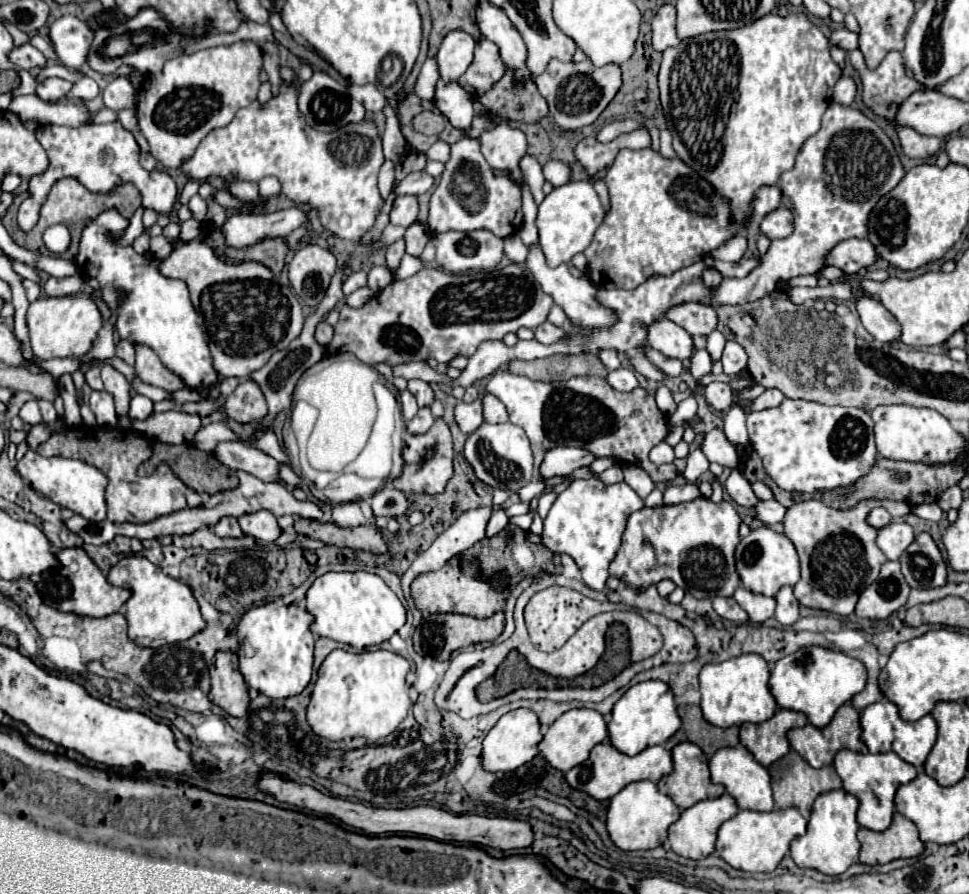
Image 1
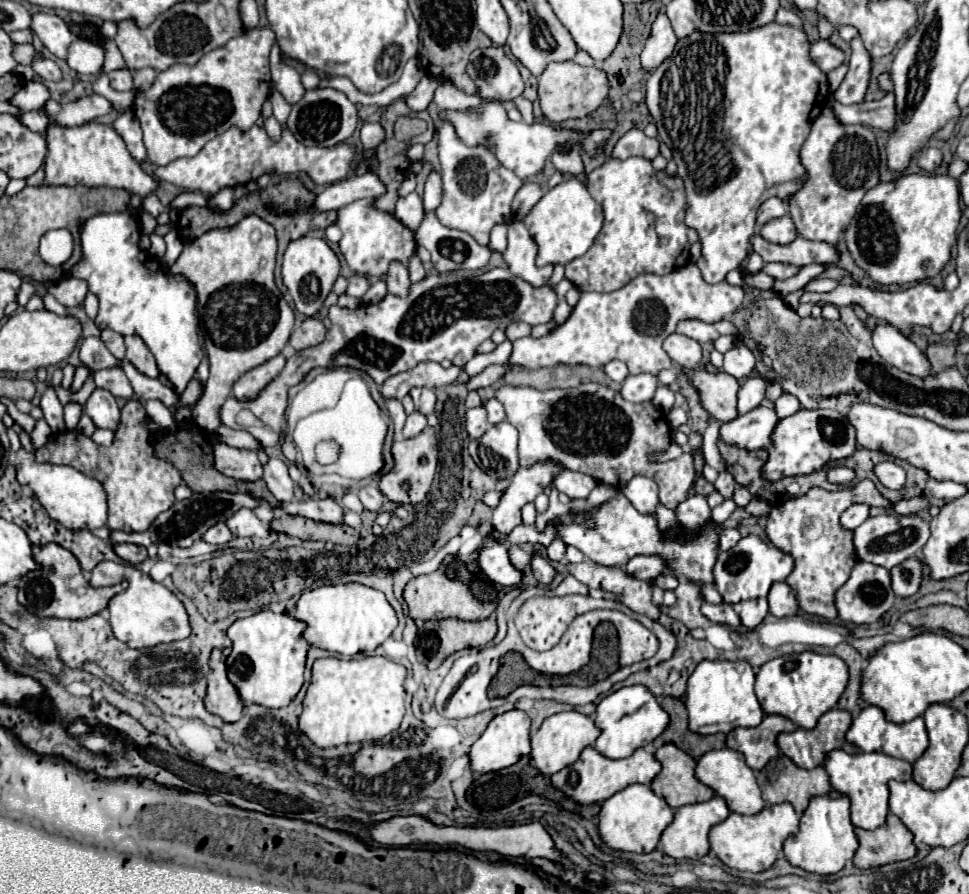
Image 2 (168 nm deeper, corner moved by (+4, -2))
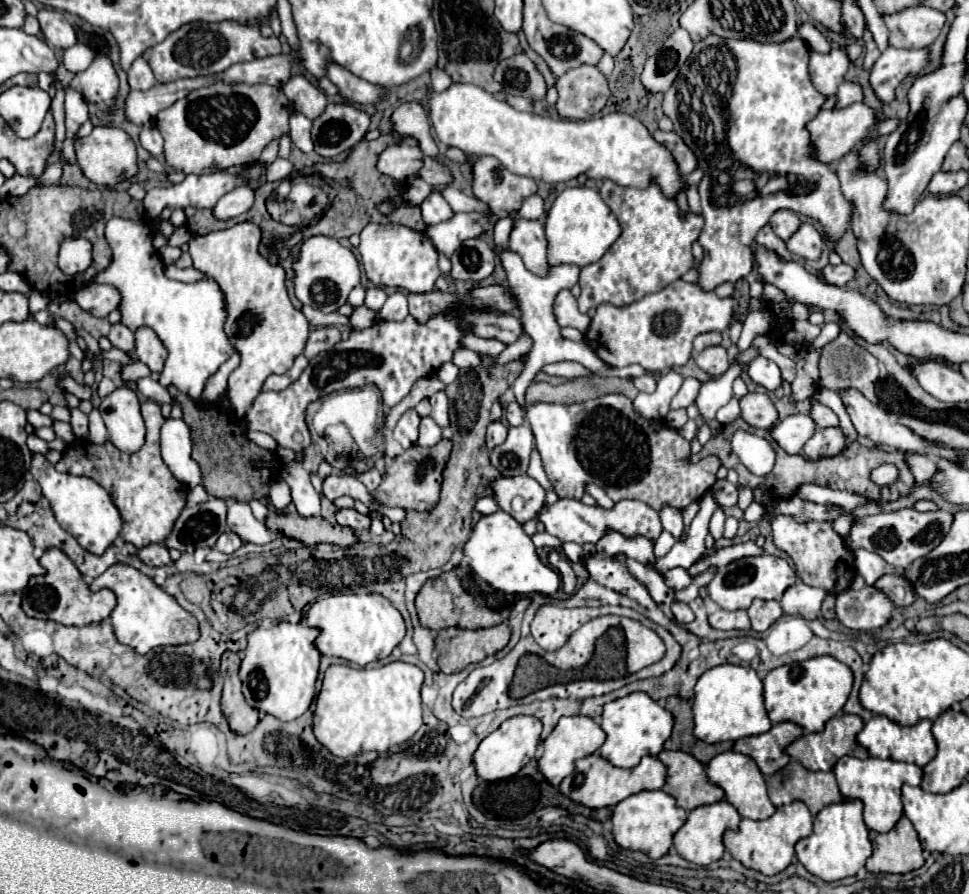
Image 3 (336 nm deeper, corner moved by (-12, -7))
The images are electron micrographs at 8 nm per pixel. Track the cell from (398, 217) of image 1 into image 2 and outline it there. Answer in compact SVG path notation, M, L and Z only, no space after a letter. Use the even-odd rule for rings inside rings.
M410 192L408 196L400 198L396 204L396 212L394 216L408 226L410 230L416 230L420 226L420 222L424 220L424 204L422 198L416 192Z

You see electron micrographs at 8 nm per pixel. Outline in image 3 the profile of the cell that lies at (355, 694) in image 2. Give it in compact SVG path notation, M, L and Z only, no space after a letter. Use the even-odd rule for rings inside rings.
M402 661L364 669L330 665L326 669L322 689L316 699L316 739L336 757L350 757L362 751L384 753L390 747L408 741L422 725L422 681L422 669Z

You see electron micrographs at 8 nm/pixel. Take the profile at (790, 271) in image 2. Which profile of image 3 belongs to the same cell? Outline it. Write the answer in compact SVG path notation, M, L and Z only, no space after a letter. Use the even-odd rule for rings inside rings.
M844 263L838 265L838 267L826 265L824 269L820 269L820 275L826 283L836 285L836 287L844 287L854 277L854 269L850 265L844 265Z

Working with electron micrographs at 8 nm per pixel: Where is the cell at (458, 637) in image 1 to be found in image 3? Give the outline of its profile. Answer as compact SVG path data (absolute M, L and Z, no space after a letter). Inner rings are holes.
M500 623L488 629L460 629L448 627L436 635L438 667L444 673L456 673L470 663L478 663L488 655L504 649L510 641L508 623Z

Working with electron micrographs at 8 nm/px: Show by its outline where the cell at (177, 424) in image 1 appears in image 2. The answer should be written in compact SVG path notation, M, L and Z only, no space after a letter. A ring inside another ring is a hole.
M250 214L242 218L238 224L230 228L214 228L204 232L202 236L186 242L182 254L172 264L174 274L184 274L190 282L196 284L198 300L200 300L200 328L206 342L206 352L210 356L210 378L206 382L204 394L198 404L192 408L194 422L214 432L220 422L220 408L224 400L232 392L232 384L244 376L244 372L268 362L270 358L278 356L280 350L286 346L292 328L294 328L294 310L286 304L282 294L274 284L274 260L276 260L276 234L274 228L264 222L262 218Z

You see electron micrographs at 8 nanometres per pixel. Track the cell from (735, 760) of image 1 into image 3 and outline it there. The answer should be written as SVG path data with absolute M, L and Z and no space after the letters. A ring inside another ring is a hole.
M736 751L720 753L720 755L716 755L708 763L706 773L708 773L708 779L714 785L718 785L718 787L724 789L726 801L730 805L734 805L736 811L742 813L742 817L748 817L748 819L768 819L768 817L772 817L776 813L776 807L768 799L764 777L762 777L756 761L752 761L752 757L742 755L742 753L736 753Z

